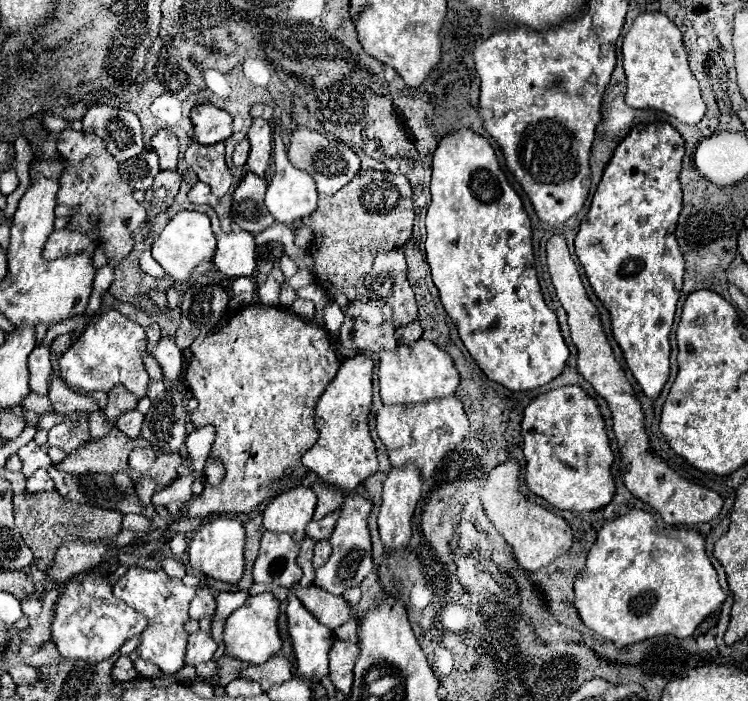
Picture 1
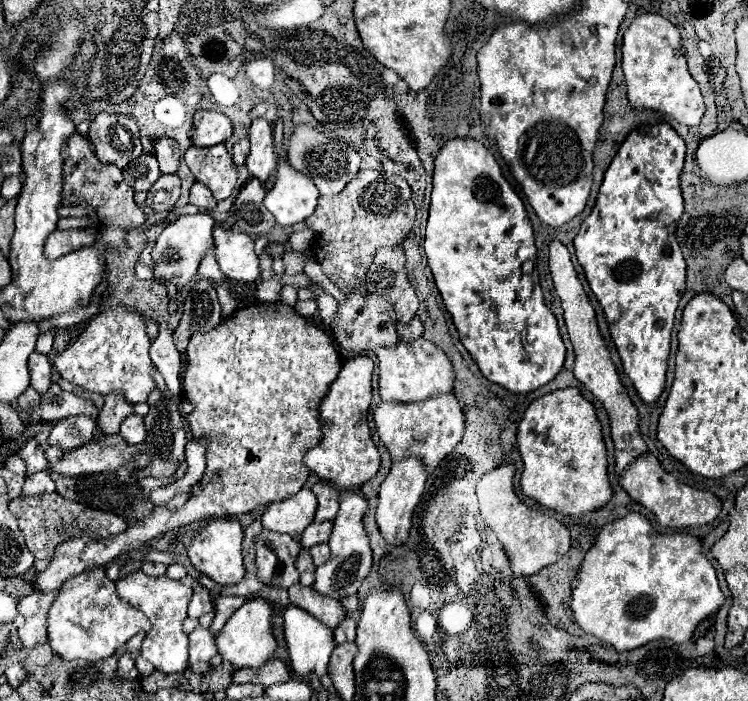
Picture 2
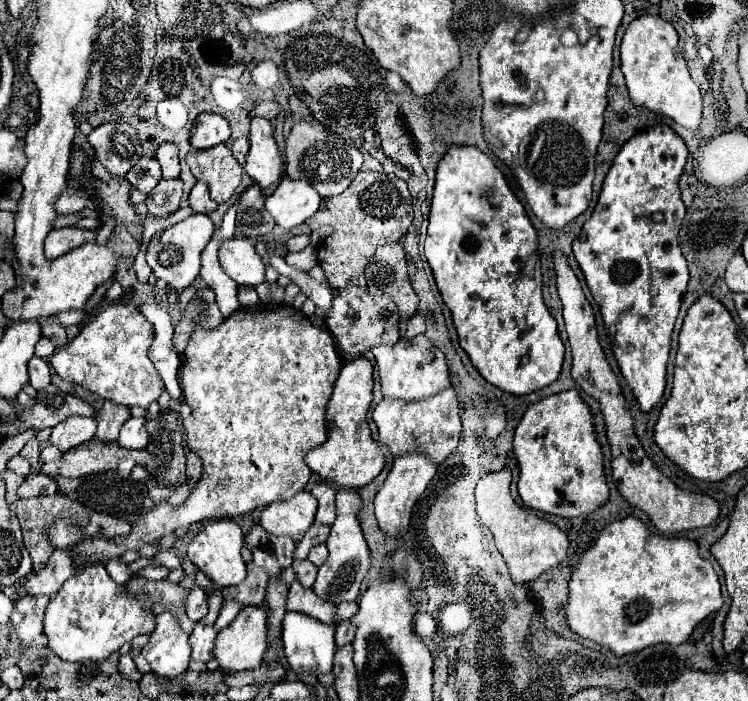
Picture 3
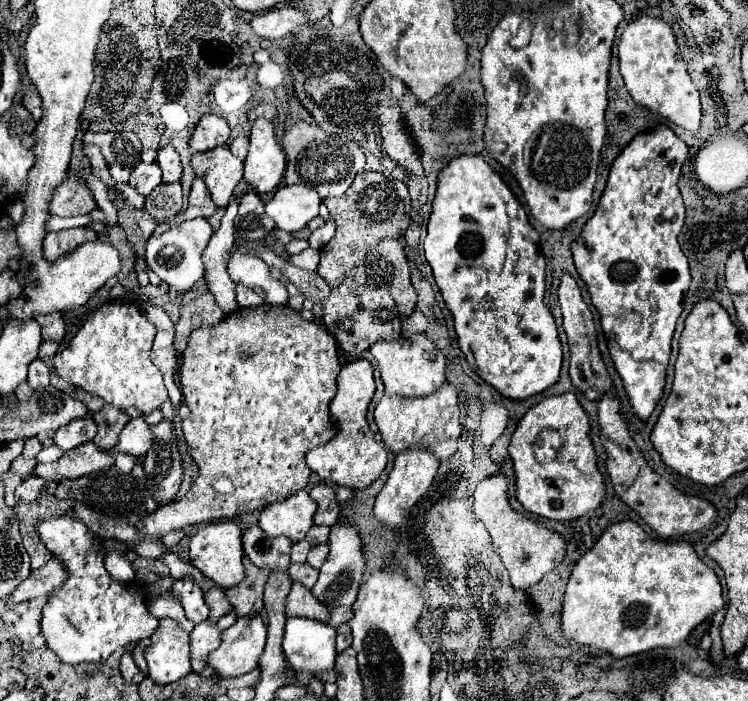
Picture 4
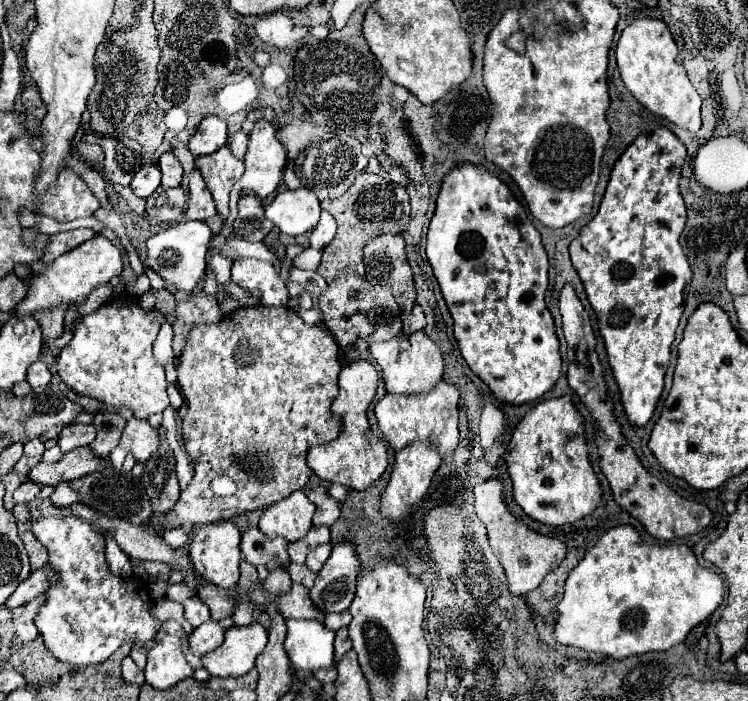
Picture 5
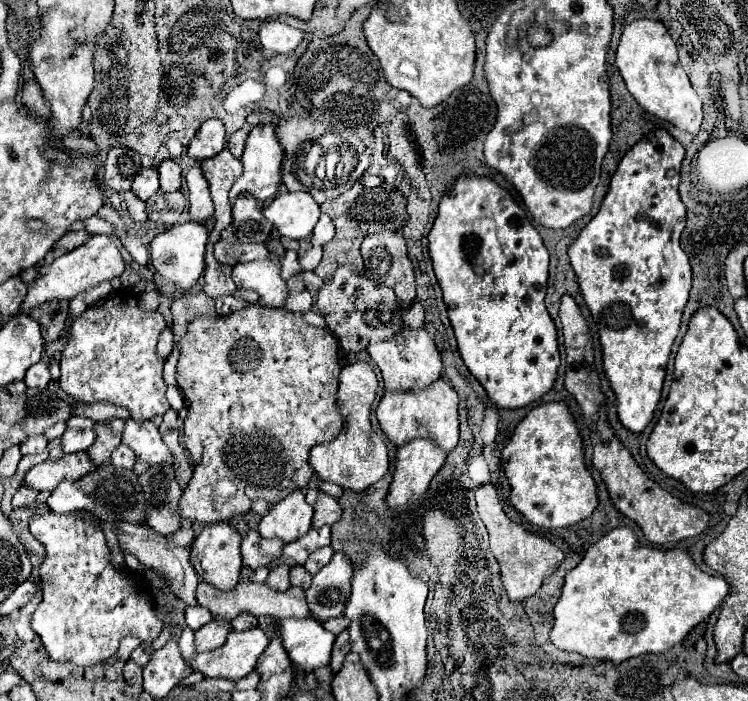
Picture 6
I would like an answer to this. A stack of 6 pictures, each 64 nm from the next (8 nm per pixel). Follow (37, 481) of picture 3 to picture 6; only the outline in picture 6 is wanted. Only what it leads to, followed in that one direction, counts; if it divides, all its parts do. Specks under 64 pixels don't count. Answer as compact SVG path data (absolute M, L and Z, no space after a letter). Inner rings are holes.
M22 486L22 488L14 494L14 498L12 498L12 508L16 508L16 506L28 506L28 504L32 504L32 502L44 502L48 496L50 496L48 490L40 492L40 490Z

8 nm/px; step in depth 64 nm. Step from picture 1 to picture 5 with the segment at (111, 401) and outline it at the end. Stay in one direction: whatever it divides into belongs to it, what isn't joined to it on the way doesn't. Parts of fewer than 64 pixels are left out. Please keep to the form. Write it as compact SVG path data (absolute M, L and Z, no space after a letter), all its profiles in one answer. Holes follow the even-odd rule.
M100 412L94 416L92 424L96 426L98 434L90 442L90 448L94 450L96 456L108 456L118 446L118 440L126 426L126 420L114 412Z

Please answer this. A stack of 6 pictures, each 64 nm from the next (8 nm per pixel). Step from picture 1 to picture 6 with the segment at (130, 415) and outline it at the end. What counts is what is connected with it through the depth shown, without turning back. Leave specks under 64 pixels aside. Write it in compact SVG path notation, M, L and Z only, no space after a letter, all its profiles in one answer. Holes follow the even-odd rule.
M126 420L126 428L122 434L122 444L134 450L136 458L148 464L174 464L176 458L168 450L168 446L162 442L158 426L154 426L150 420L136 422L136 420Z

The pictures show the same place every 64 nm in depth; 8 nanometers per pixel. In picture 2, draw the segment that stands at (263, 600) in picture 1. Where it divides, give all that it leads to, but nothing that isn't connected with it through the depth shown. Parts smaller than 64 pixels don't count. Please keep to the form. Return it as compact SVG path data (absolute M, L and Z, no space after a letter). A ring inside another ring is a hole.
M260 596L248 600L242 608L238 608L222 628L220 636L216 638L216 646L222 658L232 662L236 668L260 668L262 664L266 664L278 648L276 638L272 634L272 614L272 602Z

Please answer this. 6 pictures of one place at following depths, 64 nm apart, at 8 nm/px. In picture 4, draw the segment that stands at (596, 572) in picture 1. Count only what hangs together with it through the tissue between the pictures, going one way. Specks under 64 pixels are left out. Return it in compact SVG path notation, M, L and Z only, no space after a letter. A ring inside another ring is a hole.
M632 520L618 522L606 528L592 550L588 550L574 566L564 606L562 606L562 630L578 644L596 646L616 658L646 652L650 648L680 646L690 632L724 606L722 586L716 572L698 560L696 550L688 542L660 542L648 538L648 534Z

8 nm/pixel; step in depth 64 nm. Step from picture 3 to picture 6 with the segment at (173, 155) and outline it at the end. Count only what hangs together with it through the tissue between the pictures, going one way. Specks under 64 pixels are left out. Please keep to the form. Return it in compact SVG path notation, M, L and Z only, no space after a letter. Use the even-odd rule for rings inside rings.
M172 158L162 160L162 164L158 166L158 172L160 172L160 190L162 192L180 190L182 170L180 170L180 166L178 166L176 160L172 160Z

